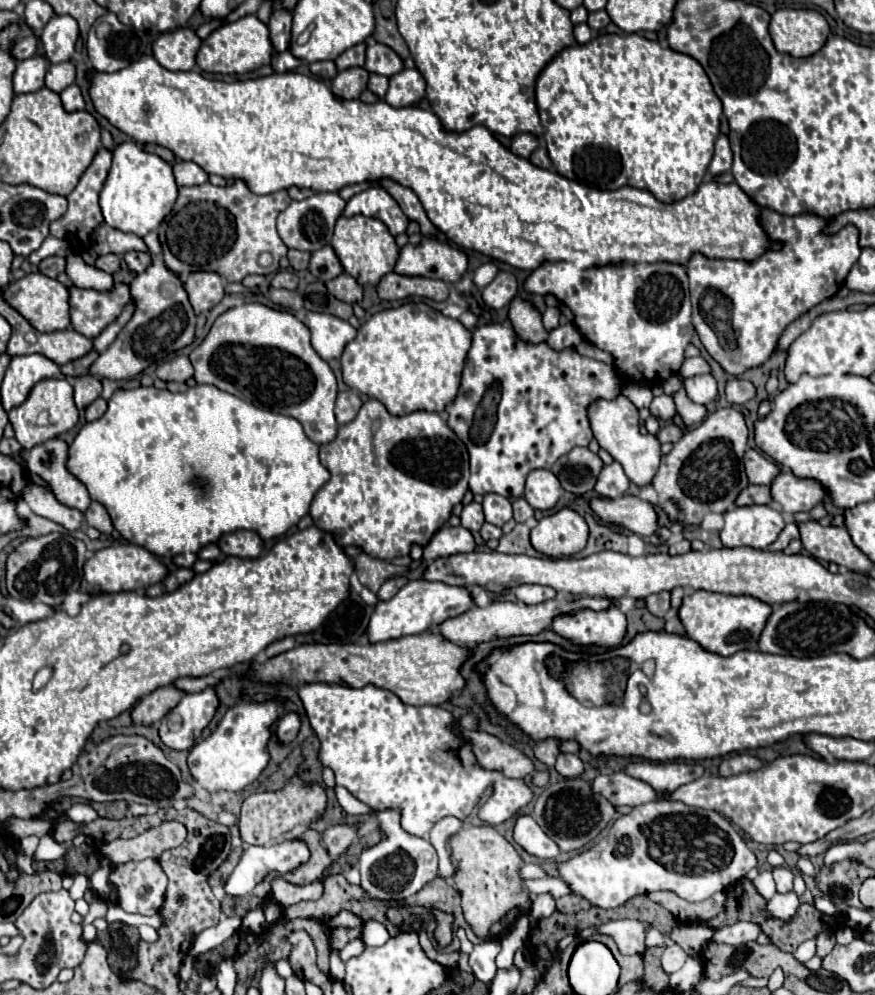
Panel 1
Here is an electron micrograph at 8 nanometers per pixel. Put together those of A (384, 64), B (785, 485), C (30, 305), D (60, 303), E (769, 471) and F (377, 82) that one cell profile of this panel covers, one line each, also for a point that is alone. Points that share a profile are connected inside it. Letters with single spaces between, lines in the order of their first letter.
A
B
C D
E
F

